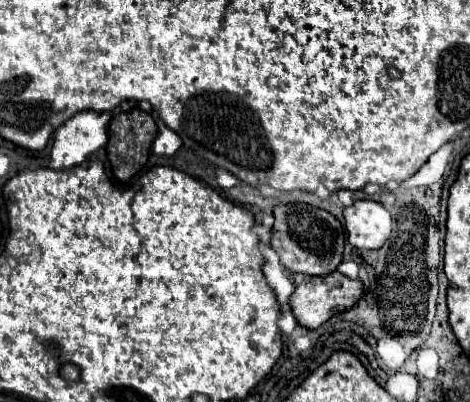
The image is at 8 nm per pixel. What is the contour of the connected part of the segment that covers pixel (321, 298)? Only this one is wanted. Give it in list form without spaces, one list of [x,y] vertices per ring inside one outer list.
[[[331,272],[327,276],[305,276],[303,282],[295,288],[295,294],[291,296],[291,308],[295,312],[295,318],[305,328],[319,328],[325,324],[331,316],[351,310],[357,300],[363,296],[363,284],[359,280],[347,278],[341,272]]]

